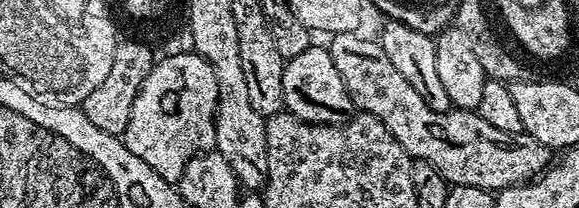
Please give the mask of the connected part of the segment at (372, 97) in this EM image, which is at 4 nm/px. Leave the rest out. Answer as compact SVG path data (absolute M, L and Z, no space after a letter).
M358 31L333 34L328 41L332 63L336 63L340 79L344 79L351 102L361 112L380 119L411 159L432 163L451 186L467 185L491 191L533 182L538 174L546 172L552 161L552 151L547 145L541 145L524 132L500 131L500 127L492 127L476 111L456 108L449 113L432 111L412 83L396 71L392 59L384 55L384 47L362 35Z

